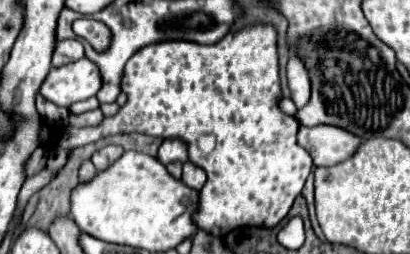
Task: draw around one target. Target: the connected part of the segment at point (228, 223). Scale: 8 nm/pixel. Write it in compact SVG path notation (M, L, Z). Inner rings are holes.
M254 23L234 35L230 33L230 37L222 37L214 45L198 45L188 41L148 45L124 65L120 87L128 95L126 105L122 105L116 115L104 117L102 123L94 127L62 129L56 145L72 151L86 143L94 143L100 137L118 133L144 133L160 139L180 139L188 145L188 161L204 169L208 175L208 181L198 197L198 207L192 215L198 229L214 237L224 237L238 227L276 227L288 215L294 199L300 195L312 171L312 157L296 143L298 121L278 107L282 89L276 41L278 33L274 25ZM202 133L216 135L216 149L208 155L196 145L196 139Z

